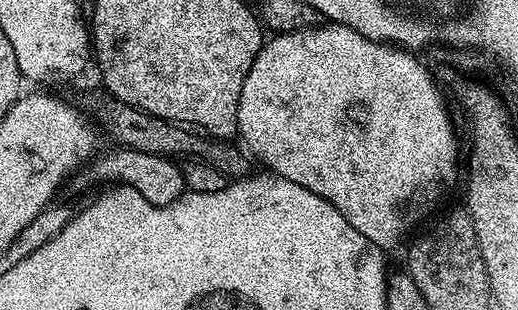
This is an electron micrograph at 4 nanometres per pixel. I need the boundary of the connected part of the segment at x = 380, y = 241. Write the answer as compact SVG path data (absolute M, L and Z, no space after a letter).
M325 22L319 27L273 34L261 47L258 57L254 57L254 65L250 65L250 73L242 85L236 122L239 138L244 138L243 146L253 156L256 154L271 174L286 177L286 181L294 181L294 185L302 185L302 189L310 189L310 193L318 193L318 197L330 201L330 205L334 205L334 209L338 209L338 213L342 213L342 217L346 217L346 221L350 221L350 225L354 225L354 229L358 229L358 233L374 245L385 249L396 247L408 231L408 222L420 215L420 195L424 199L436 199L456 179L457 128L453 116L452 119L448 116L449 104L437 80L431 70L416 58L413 52L405 48L370 41L362 37L362 33L341 23Z

